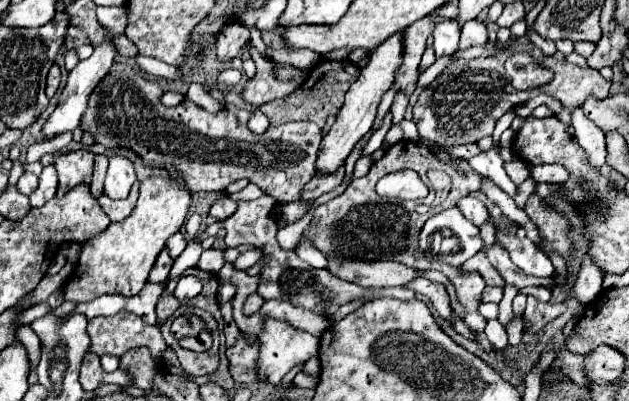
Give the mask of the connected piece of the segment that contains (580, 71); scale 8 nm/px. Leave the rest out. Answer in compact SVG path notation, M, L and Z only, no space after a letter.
M549 58L549 66L553 66L553 72L557 76L557 88L555 96L565 108L563 122L571 122L571 110L579 108L589 96L603 100L609 96L611 82L603 80L597 70L581 68L575 64L567 64L563 60Z

